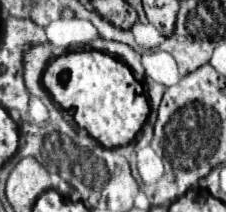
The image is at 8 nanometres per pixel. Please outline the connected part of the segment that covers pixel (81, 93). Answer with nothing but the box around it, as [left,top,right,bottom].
[42,50,150,148]

